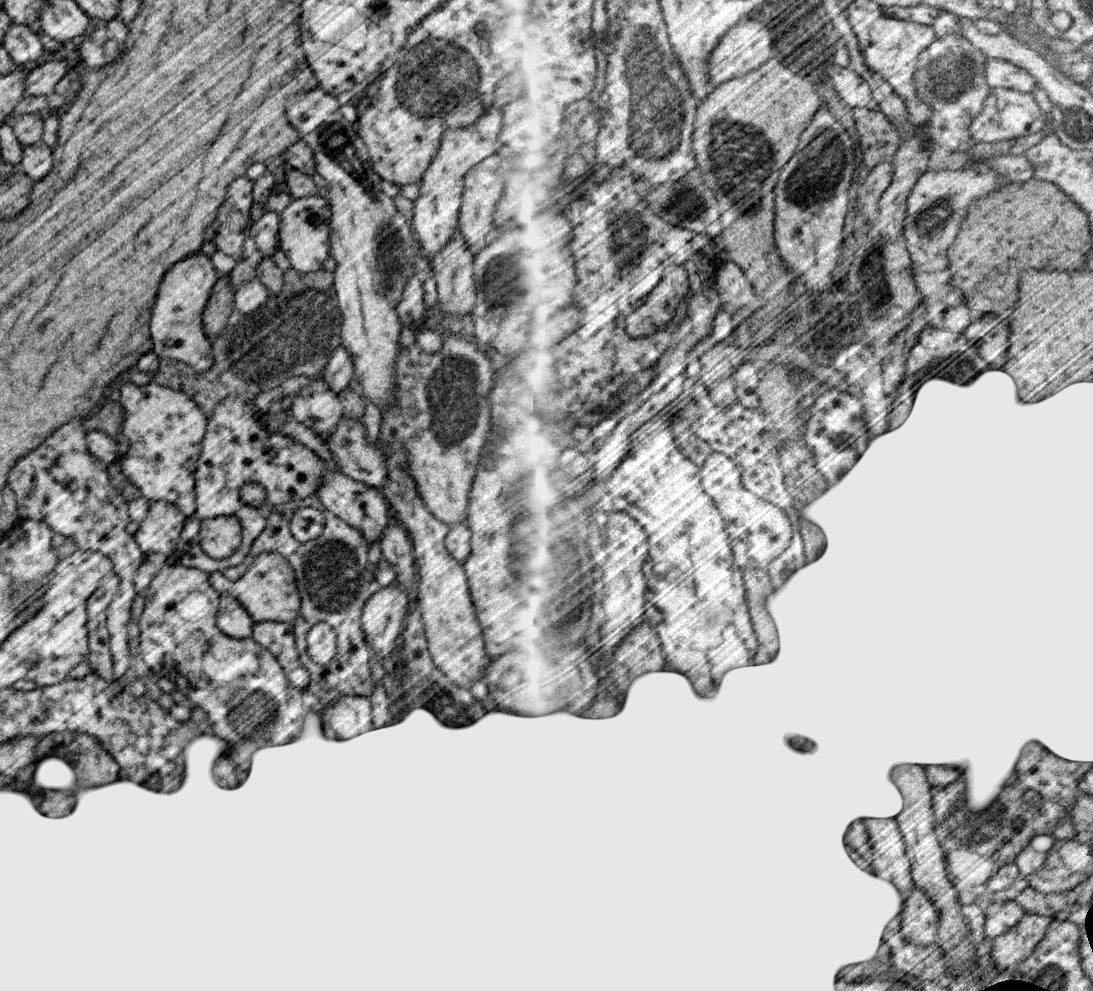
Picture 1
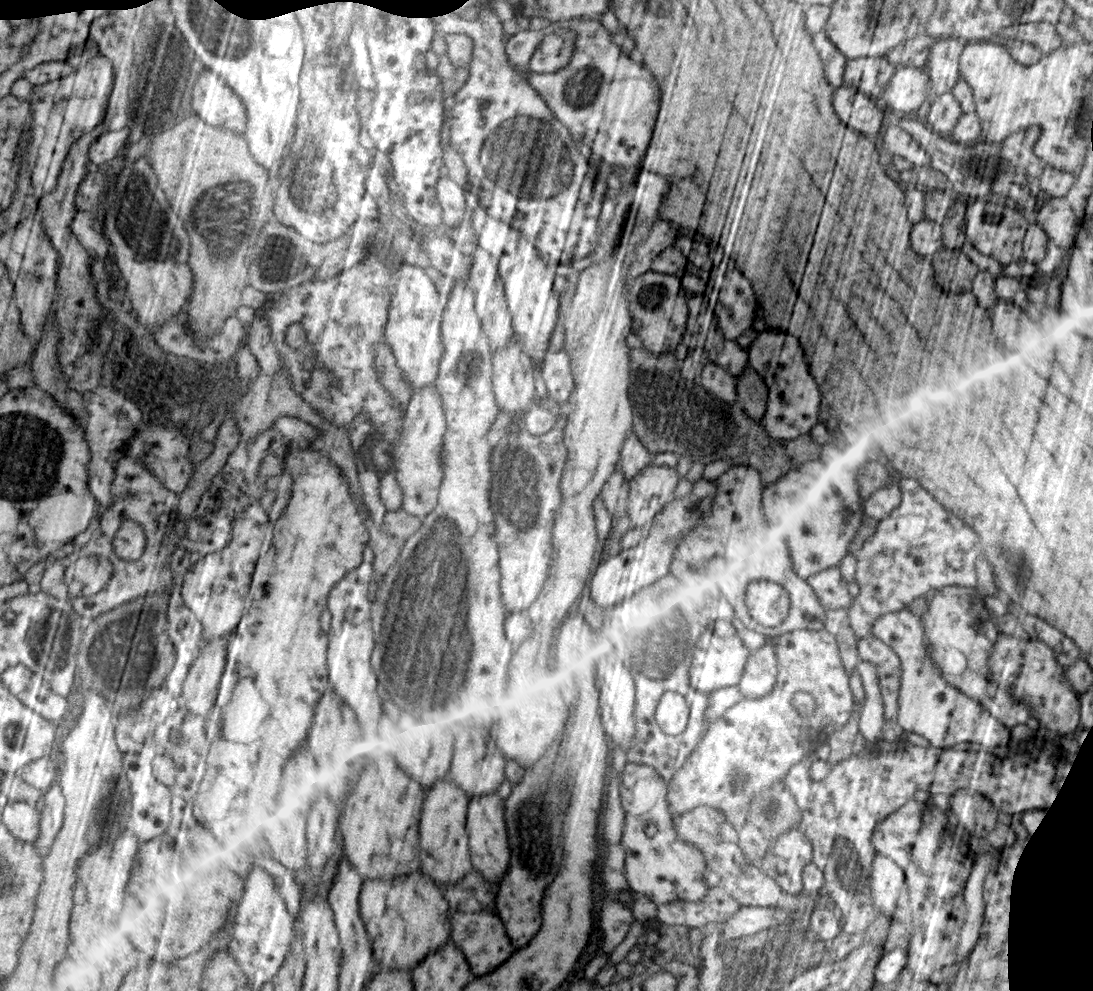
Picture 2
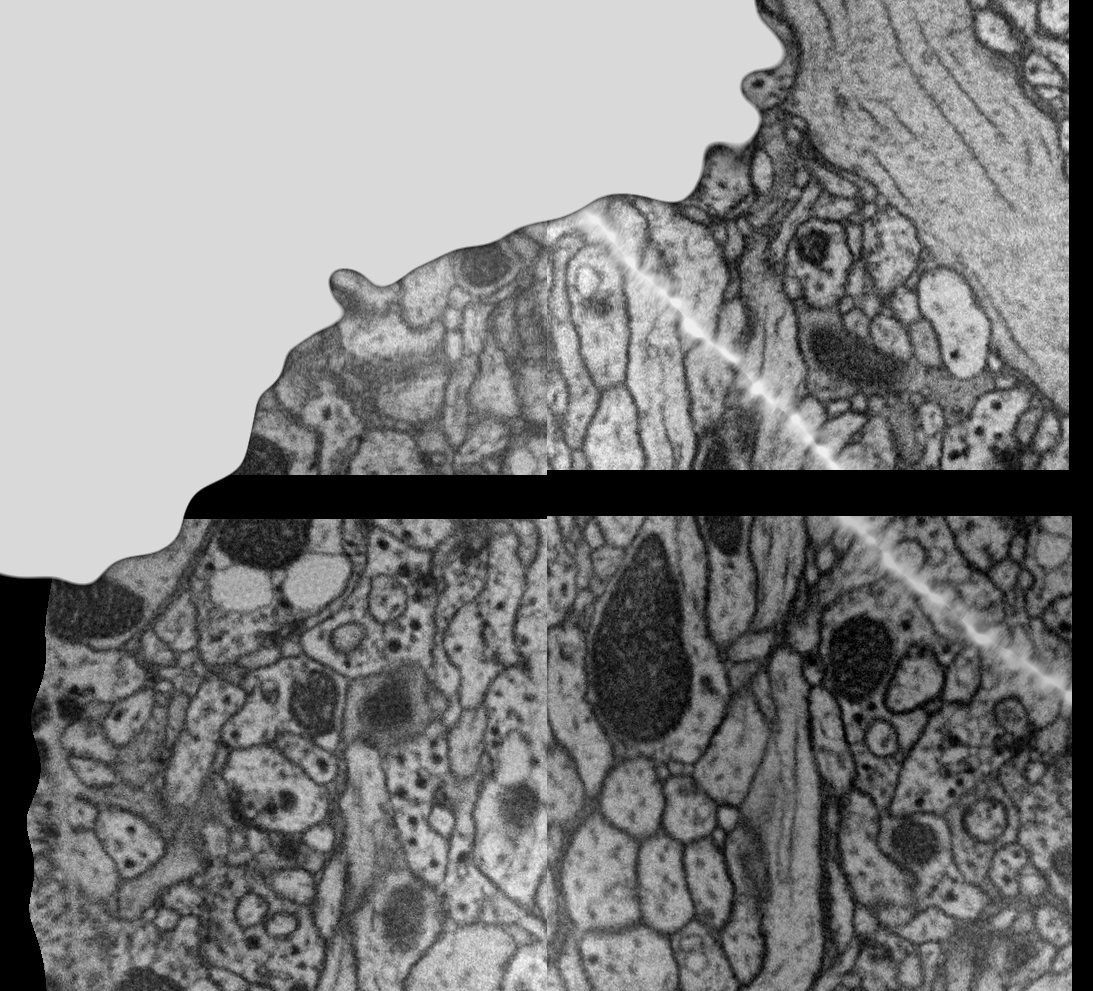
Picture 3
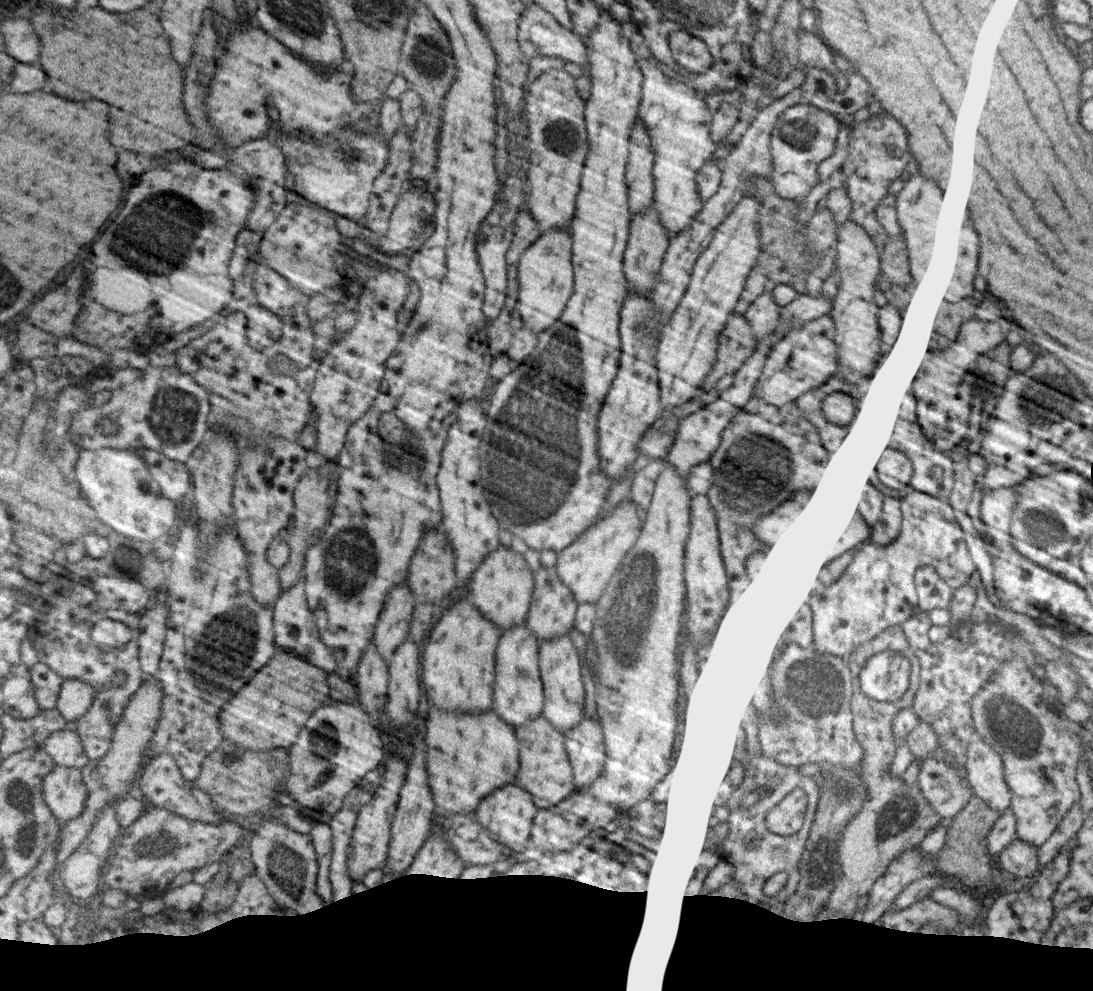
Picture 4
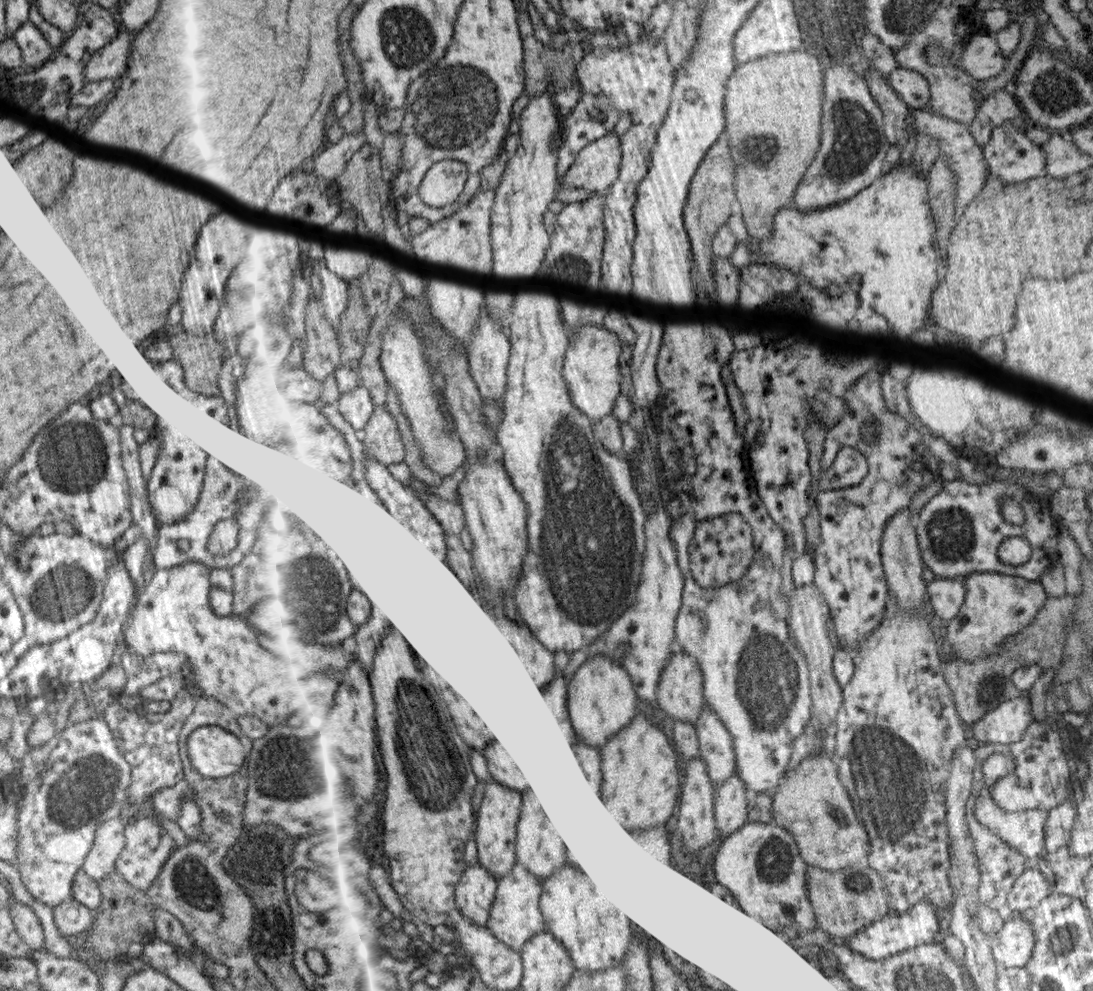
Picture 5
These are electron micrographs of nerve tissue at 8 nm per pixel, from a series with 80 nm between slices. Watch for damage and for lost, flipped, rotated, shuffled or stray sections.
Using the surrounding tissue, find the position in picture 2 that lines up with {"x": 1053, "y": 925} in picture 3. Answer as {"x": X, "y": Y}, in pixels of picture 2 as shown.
{"x": 829, "y": 920}

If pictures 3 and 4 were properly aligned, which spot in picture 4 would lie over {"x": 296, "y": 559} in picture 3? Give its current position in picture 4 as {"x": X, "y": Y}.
{"x": 180, "y": 272}

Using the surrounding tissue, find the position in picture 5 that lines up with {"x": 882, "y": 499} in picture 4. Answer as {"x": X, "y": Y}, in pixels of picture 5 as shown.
{"x": 226, "y": 577}

